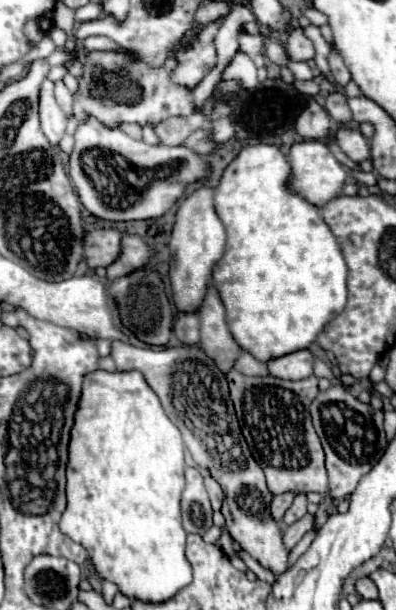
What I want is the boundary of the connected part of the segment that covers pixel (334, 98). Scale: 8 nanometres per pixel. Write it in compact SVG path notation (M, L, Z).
M333 91L333 93L327 95L325 109L331 115L331 119L341 123L341 125L351 119L351 109L347 107L347 97L343 93L339 93L339 91Z

